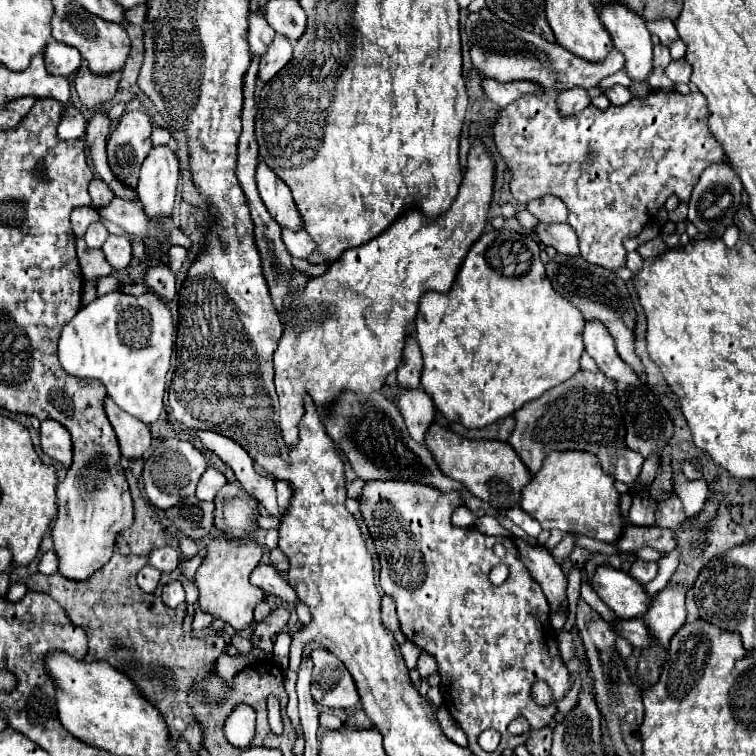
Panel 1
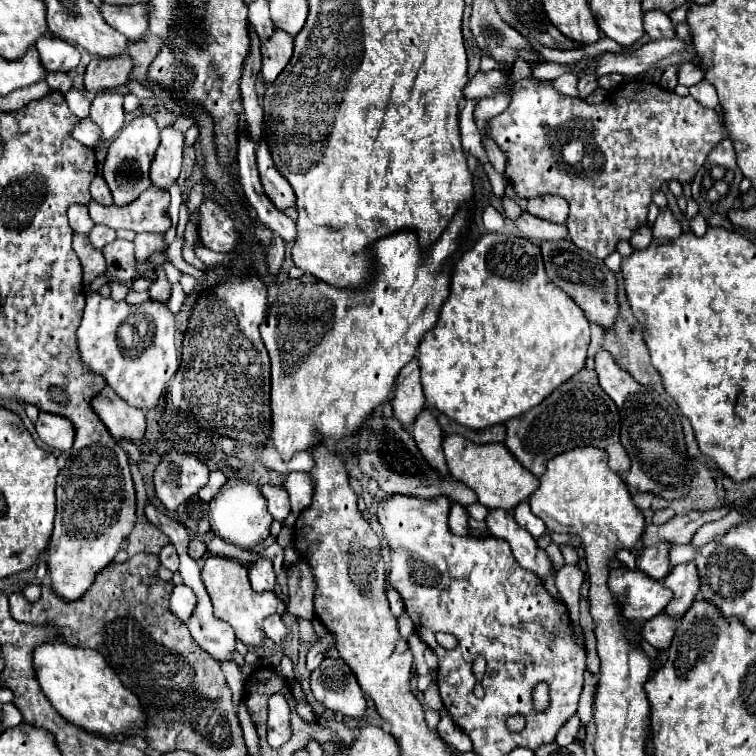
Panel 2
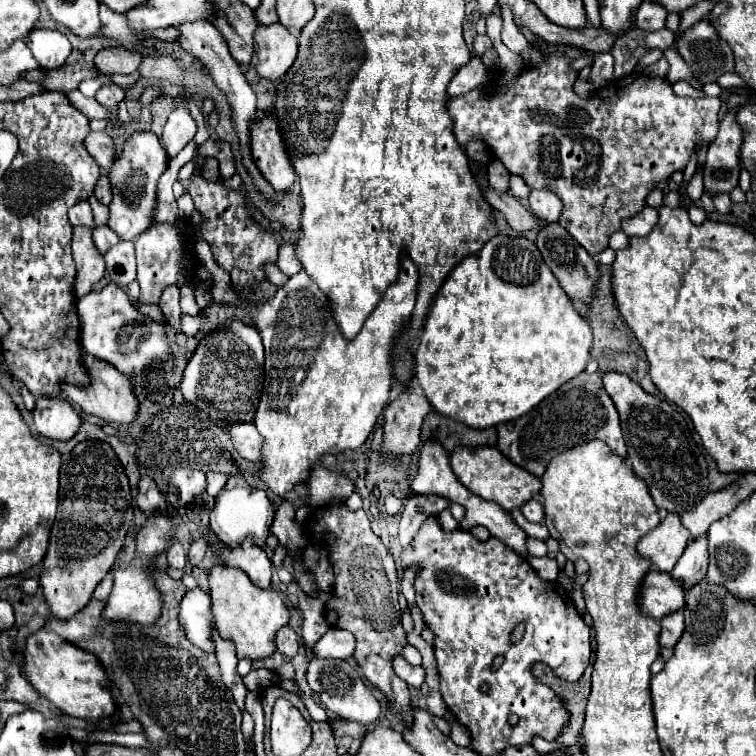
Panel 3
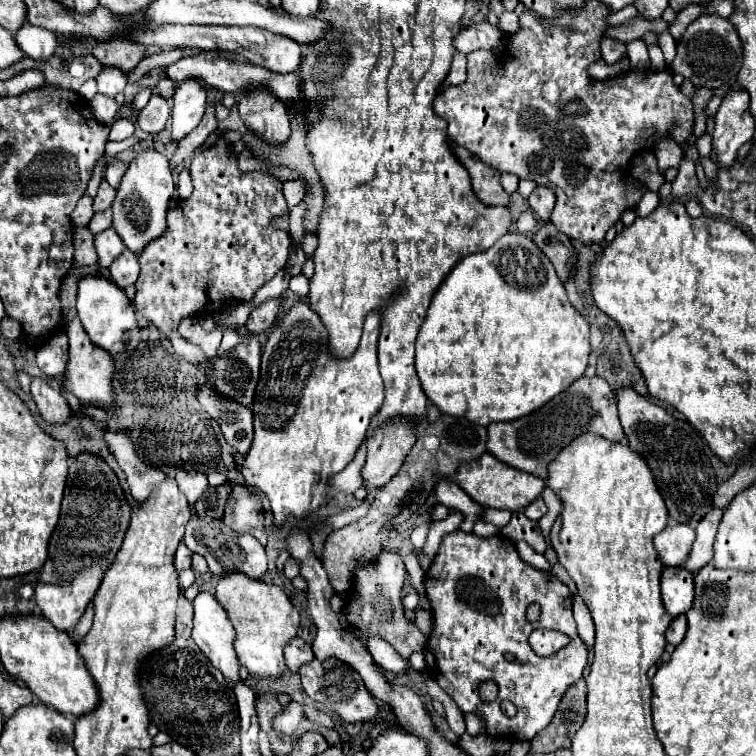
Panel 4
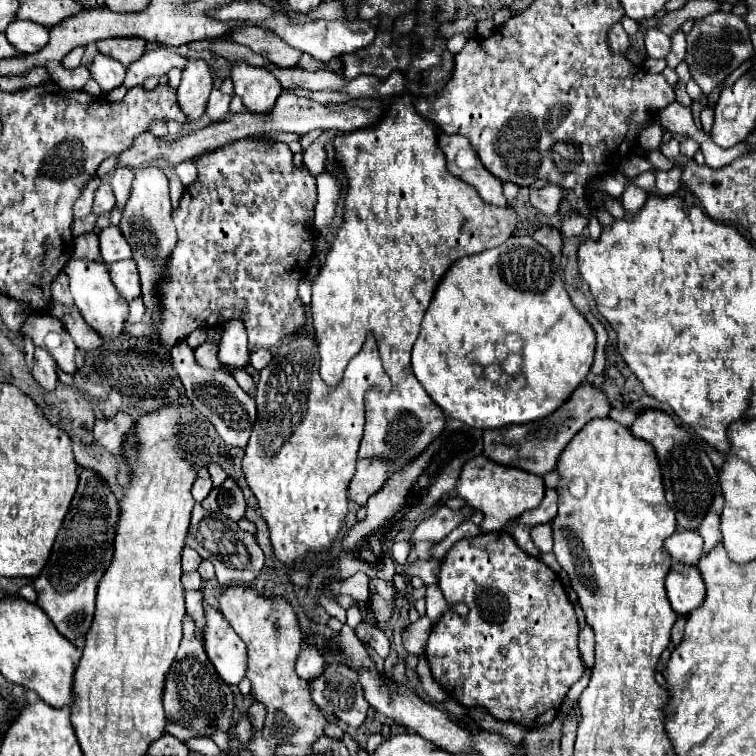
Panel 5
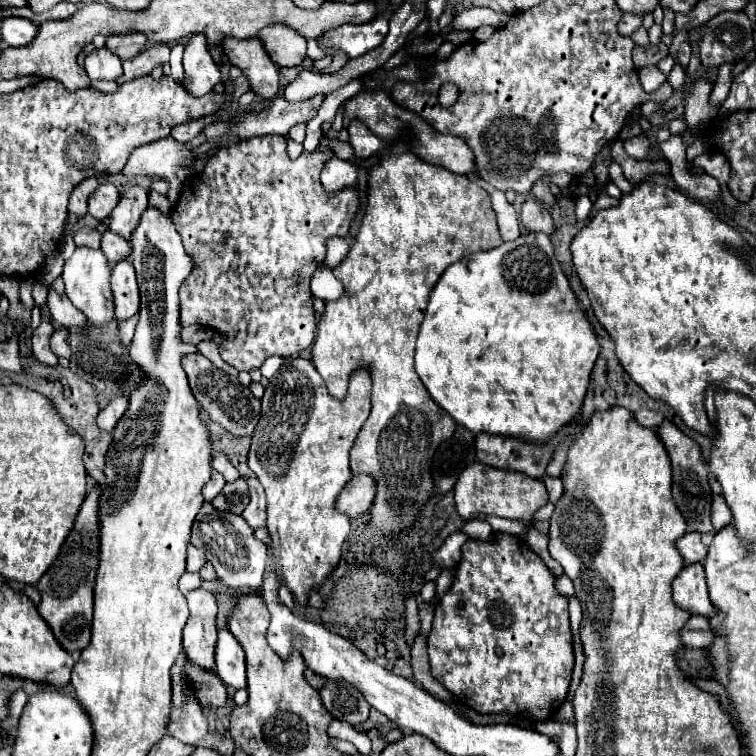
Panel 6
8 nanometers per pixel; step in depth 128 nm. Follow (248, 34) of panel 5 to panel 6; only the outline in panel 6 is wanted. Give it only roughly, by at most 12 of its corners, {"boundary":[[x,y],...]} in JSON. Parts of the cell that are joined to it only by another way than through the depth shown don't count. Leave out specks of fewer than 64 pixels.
{"boundary":[[286,24],[258,32],[276,66],[300,66],[306,38]]}

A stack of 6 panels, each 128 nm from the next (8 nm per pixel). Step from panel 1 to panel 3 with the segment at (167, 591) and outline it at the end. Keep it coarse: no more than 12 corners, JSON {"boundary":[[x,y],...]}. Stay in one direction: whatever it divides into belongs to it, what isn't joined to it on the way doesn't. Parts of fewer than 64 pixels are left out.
{"boundary":[[186,592],[180,624],[194,646],[214,654],[212,598]]}

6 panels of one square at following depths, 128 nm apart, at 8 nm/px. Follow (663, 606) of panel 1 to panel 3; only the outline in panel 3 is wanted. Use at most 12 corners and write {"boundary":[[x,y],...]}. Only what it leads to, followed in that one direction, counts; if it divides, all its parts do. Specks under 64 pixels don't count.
{"boundary":[[708,534],[688,542],[672,576],[684,586],[706,578]]}

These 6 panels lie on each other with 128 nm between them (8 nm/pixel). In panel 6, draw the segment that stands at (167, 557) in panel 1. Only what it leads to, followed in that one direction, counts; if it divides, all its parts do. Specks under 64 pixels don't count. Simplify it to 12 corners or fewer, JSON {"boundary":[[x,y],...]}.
{"boundary":[[188,544],[188,572],[198,572],[206,556]]}

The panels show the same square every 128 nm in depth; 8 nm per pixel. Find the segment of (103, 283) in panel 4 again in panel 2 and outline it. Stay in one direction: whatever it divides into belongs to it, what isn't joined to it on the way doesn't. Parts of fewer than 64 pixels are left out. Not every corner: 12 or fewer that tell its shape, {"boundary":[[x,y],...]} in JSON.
{"boundary":[[88,294],[84,364],[144,412],[180,366],[174,314]]}

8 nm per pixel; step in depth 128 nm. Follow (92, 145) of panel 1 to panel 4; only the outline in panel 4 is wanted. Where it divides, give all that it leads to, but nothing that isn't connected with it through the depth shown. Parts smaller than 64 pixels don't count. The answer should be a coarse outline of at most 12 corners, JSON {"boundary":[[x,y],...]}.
{"boundary":[[108,66],[96,76],[100,94],[116,96],[126,88],[126,72]]}

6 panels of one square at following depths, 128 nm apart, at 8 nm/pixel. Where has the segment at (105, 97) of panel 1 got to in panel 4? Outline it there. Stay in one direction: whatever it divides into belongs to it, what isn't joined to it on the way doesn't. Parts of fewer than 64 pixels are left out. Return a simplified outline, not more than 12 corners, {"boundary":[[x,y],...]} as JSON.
{"boundary":[[126,38],[98,42],[92,54],[102,66],[130,72],[146,48]]}

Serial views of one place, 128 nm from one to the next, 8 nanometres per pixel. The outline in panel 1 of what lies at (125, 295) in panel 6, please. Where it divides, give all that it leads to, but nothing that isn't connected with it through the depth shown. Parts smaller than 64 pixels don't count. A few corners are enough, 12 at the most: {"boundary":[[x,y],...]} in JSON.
{"boundary":[[108,236],[102,252],[114,270],[132,260],[132,246],[124,236]]}

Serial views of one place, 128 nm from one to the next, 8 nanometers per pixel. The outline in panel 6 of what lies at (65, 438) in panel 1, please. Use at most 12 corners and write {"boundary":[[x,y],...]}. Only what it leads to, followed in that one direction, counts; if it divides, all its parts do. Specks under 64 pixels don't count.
{"boundary":[[42,316],[32,334],[32,352],[46,366],[58,366],[50,350],[52,322]]}

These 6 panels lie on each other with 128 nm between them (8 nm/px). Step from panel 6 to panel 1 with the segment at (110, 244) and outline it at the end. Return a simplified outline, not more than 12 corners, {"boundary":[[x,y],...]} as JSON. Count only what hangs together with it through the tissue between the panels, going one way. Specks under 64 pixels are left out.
{"boundary":[[102,222],[90,224],[84,234],[88,248],[100,248],[108,230]]}

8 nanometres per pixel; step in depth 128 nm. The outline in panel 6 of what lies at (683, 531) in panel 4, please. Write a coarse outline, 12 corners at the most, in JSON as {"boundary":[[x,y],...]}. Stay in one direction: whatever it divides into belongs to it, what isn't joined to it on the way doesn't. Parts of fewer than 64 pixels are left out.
{"boundary":[[686,532],[676,546],[686,564],[704,562],[700,532]]}

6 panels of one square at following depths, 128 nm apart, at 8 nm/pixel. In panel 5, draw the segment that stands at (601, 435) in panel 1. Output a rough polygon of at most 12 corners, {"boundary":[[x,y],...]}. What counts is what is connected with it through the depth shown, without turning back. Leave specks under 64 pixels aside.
{"boundary":[[584,382],[544,420],[484,432],[484,456],[544,476],[610,410]]}

